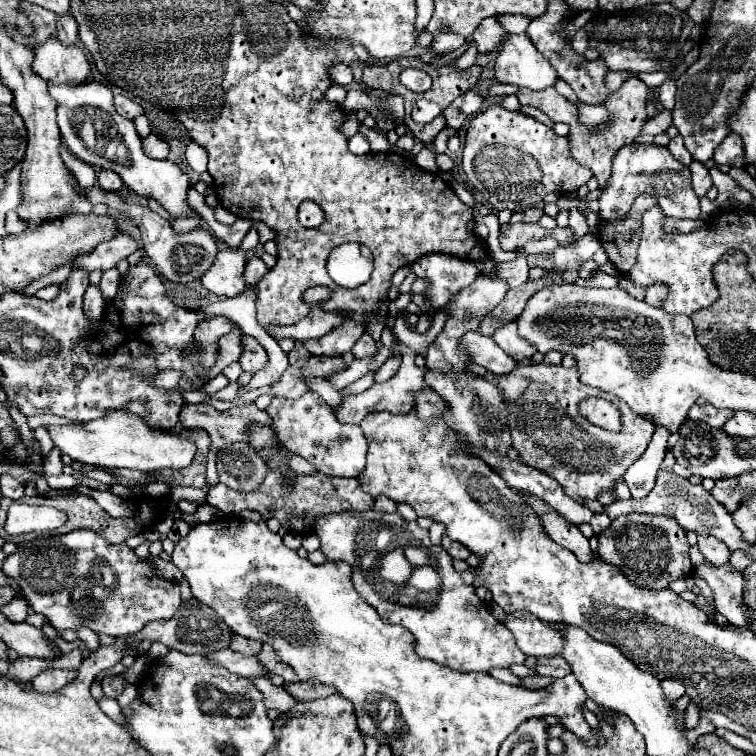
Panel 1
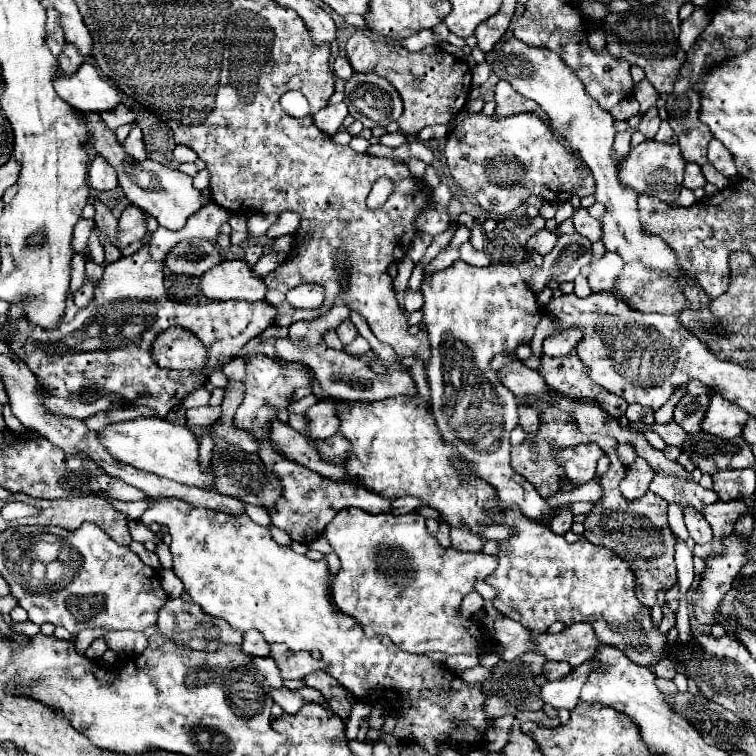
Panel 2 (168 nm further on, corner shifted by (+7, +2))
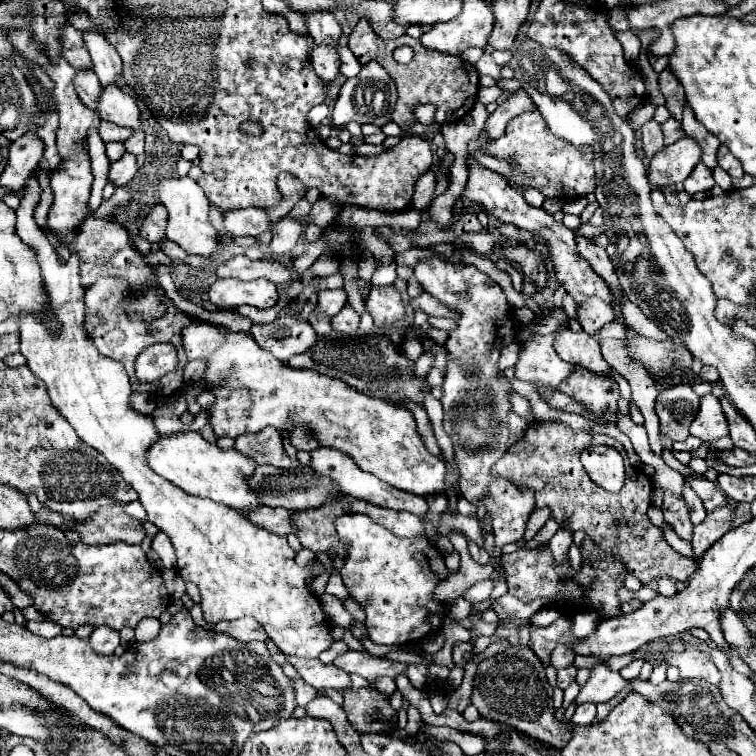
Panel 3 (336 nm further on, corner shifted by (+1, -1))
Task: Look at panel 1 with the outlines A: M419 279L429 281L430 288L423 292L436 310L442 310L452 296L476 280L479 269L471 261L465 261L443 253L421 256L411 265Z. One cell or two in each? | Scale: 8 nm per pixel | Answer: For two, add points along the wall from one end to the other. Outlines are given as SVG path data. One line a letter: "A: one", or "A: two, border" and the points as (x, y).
A: one

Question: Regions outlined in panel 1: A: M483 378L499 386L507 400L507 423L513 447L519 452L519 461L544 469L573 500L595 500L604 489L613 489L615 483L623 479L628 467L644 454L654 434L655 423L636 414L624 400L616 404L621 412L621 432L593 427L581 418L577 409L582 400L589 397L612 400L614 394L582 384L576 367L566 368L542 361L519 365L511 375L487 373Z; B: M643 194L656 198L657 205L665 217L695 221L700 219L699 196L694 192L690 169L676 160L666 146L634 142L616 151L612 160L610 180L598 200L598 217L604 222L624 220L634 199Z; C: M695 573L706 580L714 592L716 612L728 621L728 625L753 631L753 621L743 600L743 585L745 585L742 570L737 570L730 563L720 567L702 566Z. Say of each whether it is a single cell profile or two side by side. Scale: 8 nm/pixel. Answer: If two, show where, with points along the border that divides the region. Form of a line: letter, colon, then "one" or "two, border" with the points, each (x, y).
A: one
B: one
C: one

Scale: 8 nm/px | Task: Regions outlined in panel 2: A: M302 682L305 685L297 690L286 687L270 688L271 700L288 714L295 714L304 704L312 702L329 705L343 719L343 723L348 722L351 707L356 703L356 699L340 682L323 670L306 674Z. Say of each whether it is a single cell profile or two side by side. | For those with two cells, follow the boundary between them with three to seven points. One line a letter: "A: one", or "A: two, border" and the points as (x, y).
A: two, border (305, 685), (315, 689), (325, 699), (327, 704)

